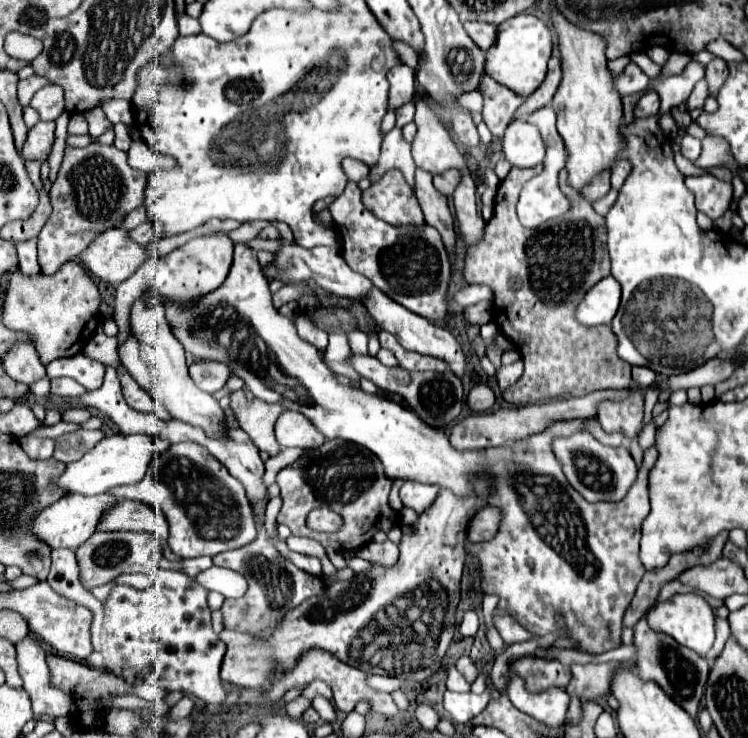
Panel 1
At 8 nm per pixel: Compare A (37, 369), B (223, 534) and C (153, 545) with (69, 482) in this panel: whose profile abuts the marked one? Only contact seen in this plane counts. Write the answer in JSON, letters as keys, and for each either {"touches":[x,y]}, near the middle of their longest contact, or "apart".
{"A":"apart","B":{"touches":[145,471]},"C":"apart"}

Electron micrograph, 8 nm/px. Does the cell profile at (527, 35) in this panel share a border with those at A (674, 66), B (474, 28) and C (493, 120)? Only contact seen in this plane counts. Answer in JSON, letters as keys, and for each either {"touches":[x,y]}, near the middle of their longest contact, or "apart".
{"A":"apart","B":{"touches":[495,39]},"C":{"touches":[505,85]}}

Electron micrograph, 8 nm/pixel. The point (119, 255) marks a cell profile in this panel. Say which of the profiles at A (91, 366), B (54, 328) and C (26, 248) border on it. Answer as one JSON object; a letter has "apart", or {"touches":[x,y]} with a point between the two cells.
{"A":"apart","B":{"touches":[86,269]},"C":"apart"}

